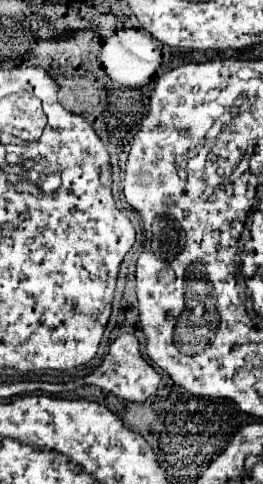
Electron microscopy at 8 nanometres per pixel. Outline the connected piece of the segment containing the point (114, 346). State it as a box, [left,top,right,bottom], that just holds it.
[82,334,162,402]

